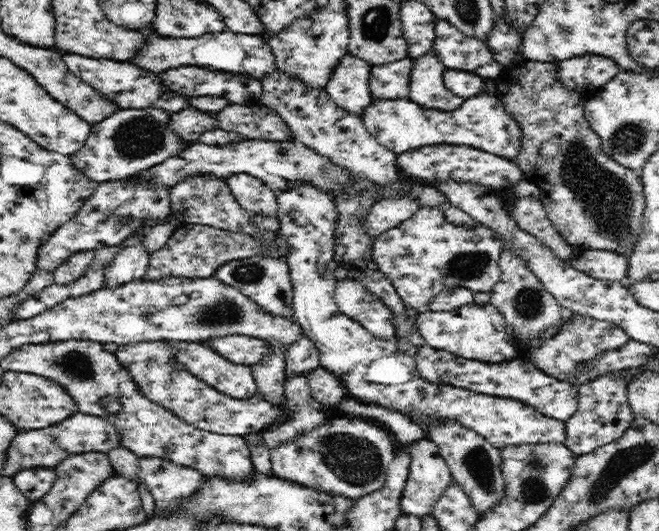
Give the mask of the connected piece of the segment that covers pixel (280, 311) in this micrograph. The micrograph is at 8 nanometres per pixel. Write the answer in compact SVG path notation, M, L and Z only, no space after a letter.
M255 255L248 259L232 261L224 264L213 275L218 280L239 288L250 300L253 300L266 314L280 316L286 319L293 318L293 286L290 281L290 270L284 259L266 259L265 255Z

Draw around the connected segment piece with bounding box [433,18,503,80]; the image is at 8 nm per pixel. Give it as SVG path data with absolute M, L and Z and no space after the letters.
M436 19L434 52L447 69L470 71L484 79L495 79L503 71L486 41L466 36L447 20Z

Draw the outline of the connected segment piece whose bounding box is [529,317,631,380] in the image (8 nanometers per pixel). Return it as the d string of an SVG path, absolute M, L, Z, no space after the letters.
M592 317L574 319L572 323L564 324L564 328L552 340L546 340L540 348L530 350L529 358L542 372L564 380L578 368L580 362L594 360L594 356L621 348L630 340L622 328L608 320L596 320Z

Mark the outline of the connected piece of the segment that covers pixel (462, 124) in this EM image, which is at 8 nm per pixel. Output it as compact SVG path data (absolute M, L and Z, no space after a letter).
M484 92L465 99L456 112L426 110L409 96L398 100L373 98L362 110L362 119L369 133L396 156L404 151L436 144L466 145L512 160L521 151L522 129L518 121L506 112L495 93Z

